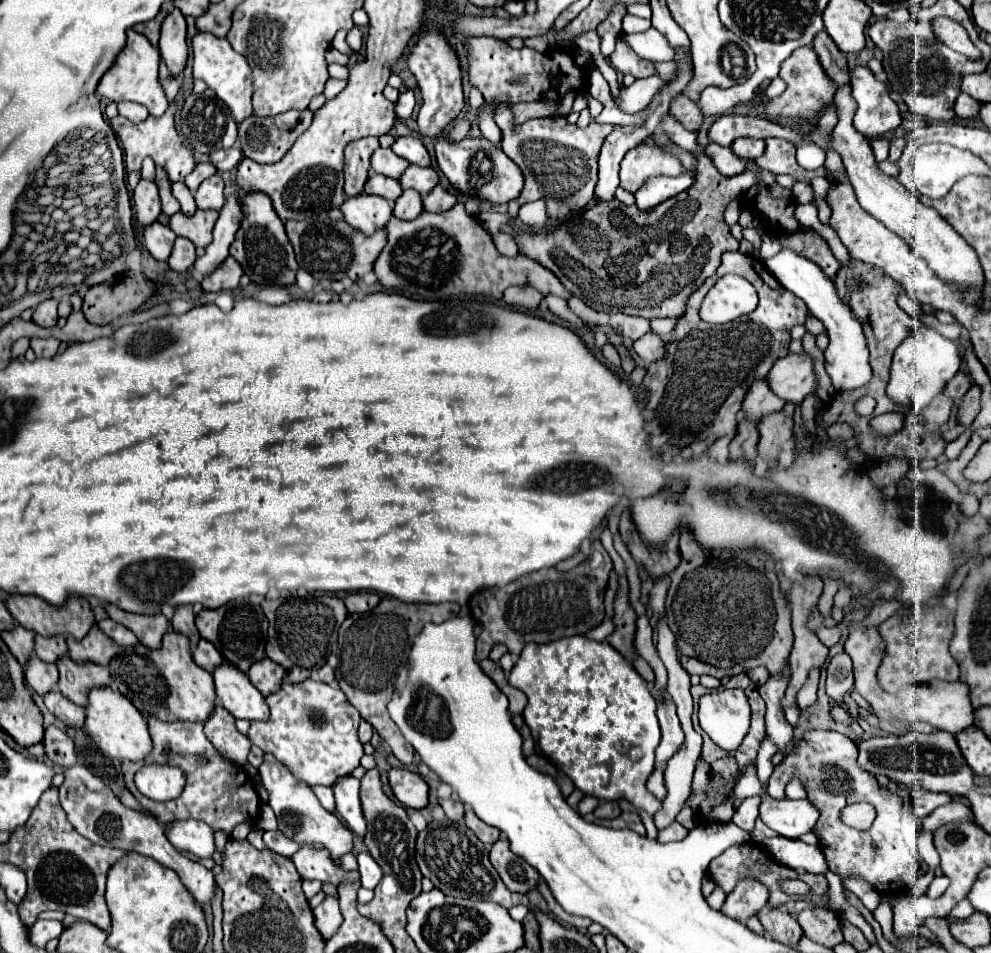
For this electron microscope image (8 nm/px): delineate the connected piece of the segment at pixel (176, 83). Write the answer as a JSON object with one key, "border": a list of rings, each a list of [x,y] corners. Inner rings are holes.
{"border":[[[160,63],[160,75],[158,75],[158,79],[160,79],[160,83],[162,83],[162,89],[164,89],[168,101],[174,101],[178,89],[180,89],[180,85],[182,85],[182,77],[174,77],[174,75],[168,71],[168,67],[166,67],[164,63]]]}

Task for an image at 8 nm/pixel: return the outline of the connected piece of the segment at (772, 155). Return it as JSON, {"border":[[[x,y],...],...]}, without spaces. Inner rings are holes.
{"border":[[[780,138],[766,139],[766,153],[756,159],[756,163],[762,169],[774,171],[774,173],[788,173],[792,177],[796,177],[797,181],[810,182],[812,177],[826,177],[826,167],[813,171],[803,169],[796,163],[796,149],[794,145],[790,145],[788,141],[782,141]]]}

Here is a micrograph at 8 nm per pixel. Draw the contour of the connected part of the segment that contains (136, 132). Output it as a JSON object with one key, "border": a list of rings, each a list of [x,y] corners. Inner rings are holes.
{"border":[[[170,105],[168,111],[162,115],[162,117],[148,117],[146,121],[142,123],[132,123],[124,117],[114,117],[110,119],[110,127],[114,129],[114,133],[118,135],[118,139],[122,141],[122,147],[124,147],[124,167],[126,167],[126,173],[132,173],[132,171],[140,171],[142,169],[142,161],[146,157],[152,157],[156,165],[160,165],[166,173],[168,173],[168,179],[174,183],[174,181],[184,181],[184,177],[188,173],[192,173],[196,161],[194,161],[194,155],[188,147],[184,147],[176,127],[174,127],[174,107]]]}

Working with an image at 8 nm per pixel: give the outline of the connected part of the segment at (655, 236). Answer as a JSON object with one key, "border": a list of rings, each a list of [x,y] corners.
{"border":[[[702,151],[694,153],[694,157],[698,157],[698,177],[694,185],[656,205],[652,211],[640,213],[636,205],[626,207],[618,199],[610,203],[590,205],[590,209],[586,209],[584,213],[562,221],[562,225],[556,225],[546,233],[534,235],[518,231],[516,243],[520,253],[550,269],[572,295],[580,297],[594,311],[626,313],[644,319],[682,315],[688,295],[716,273],[720,255],[724,251],[738,251],[738,241],[732,237],[722,209],[726,209],[726,201],[736,199],[742,189],[750,189],[756,183],[756,175],[750,171],[734,177],[724,177],[712,165],[710,157],[706,157]]]}

